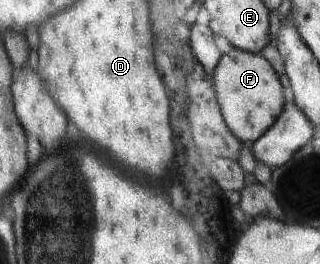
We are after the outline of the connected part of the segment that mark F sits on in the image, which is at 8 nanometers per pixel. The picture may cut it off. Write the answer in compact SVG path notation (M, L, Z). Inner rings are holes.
M234 47L222 57L214 80L220 106L230 130L244 142L252 145L260 141L286 112L286 94L272 62L261 54Z

